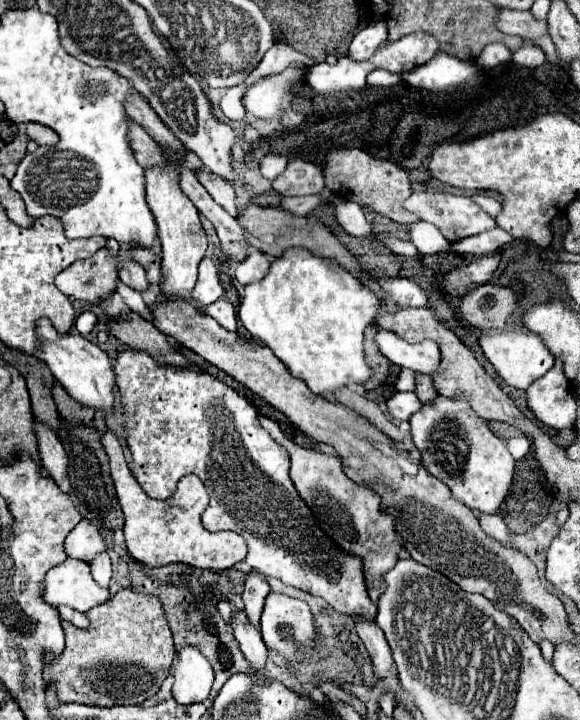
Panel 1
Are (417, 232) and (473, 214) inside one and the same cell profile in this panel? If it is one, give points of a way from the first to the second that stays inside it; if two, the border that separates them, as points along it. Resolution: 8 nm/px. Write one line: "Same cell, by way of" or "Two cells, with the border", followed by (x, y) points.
Two cells, with the border (421, 220), (428, 223), (432, 223), (432, 225), (435, 225), (440, 230), (440, 233), (442, 233), (442, 235), (451, 244)

